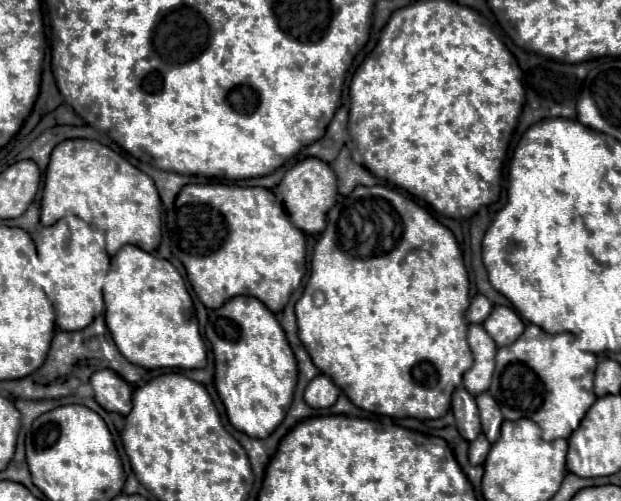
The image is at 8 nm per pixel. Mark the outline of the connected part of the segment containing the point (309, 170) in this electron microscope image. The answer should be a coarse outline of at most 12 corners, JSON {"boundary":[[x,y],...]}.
{"boundary":[[320,158],[284,174],[276,194],[296,228],[318,234],[336,204],[336,174]]}

